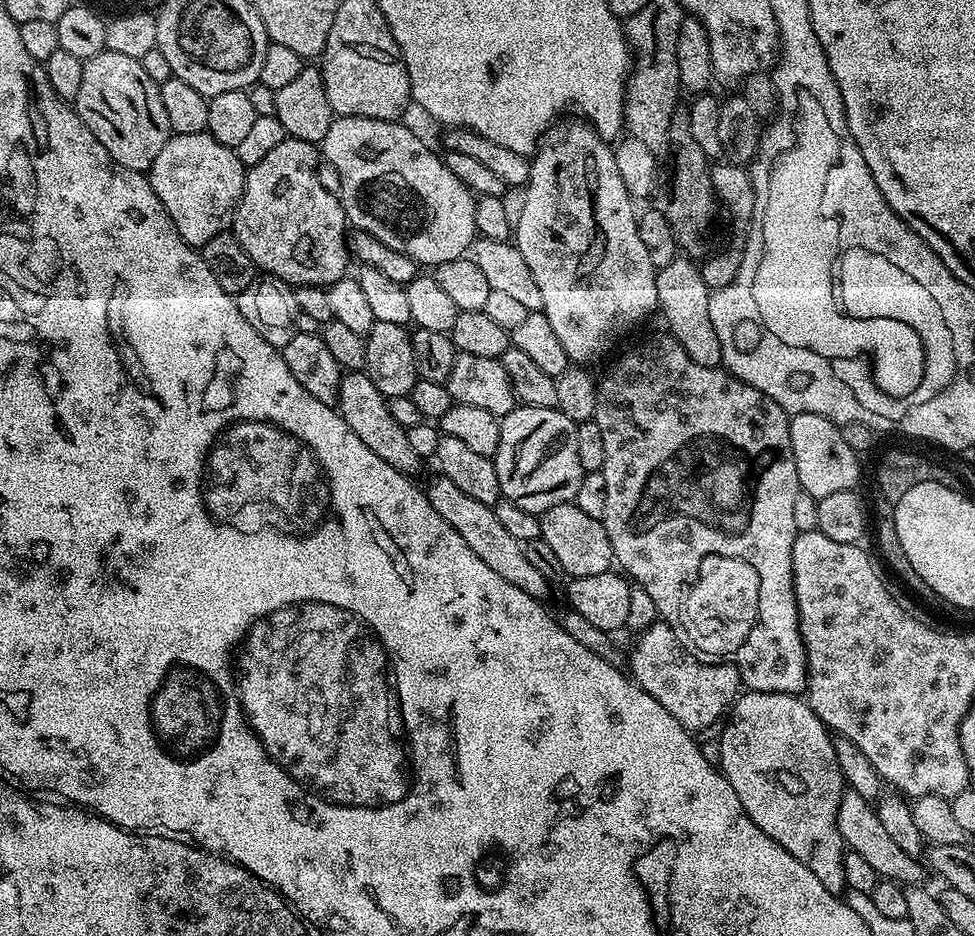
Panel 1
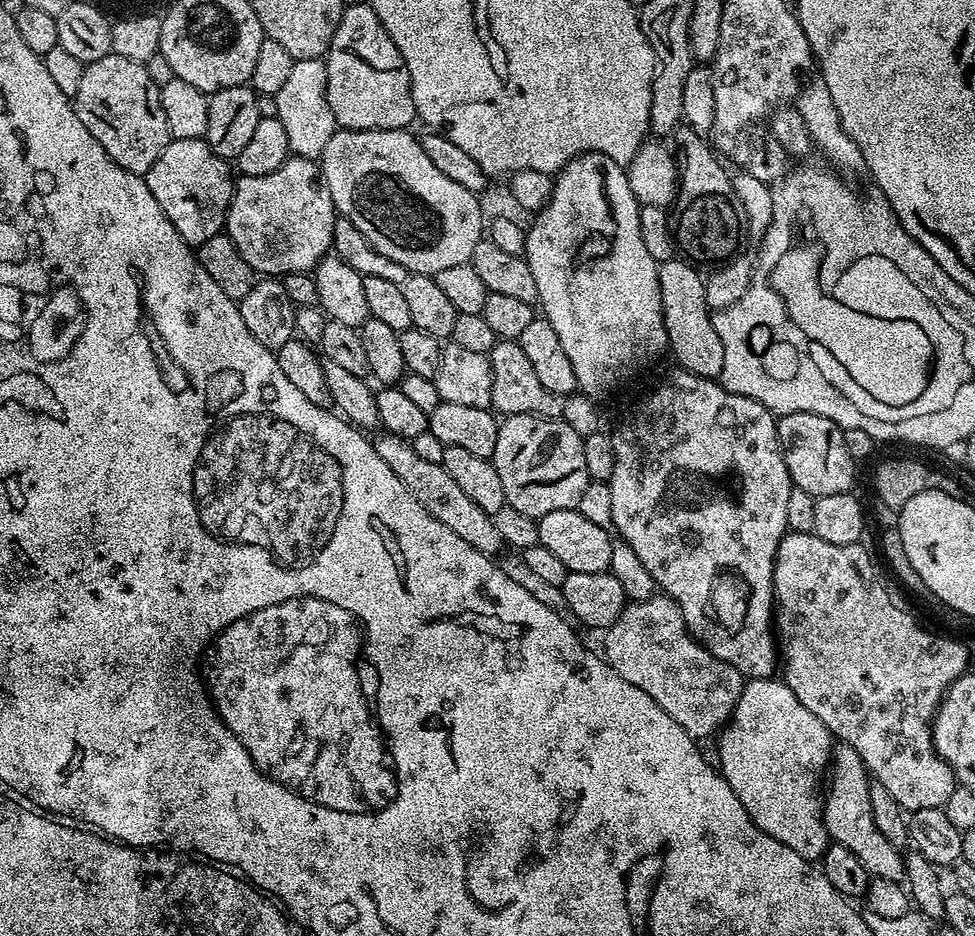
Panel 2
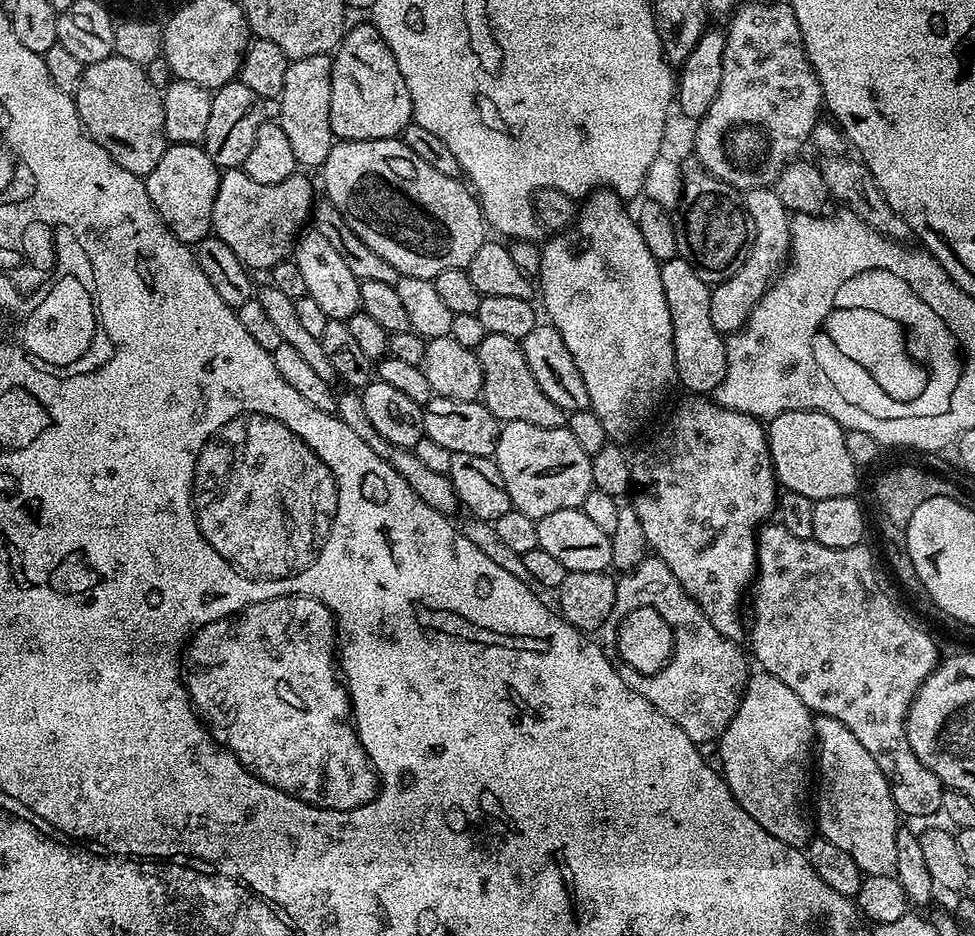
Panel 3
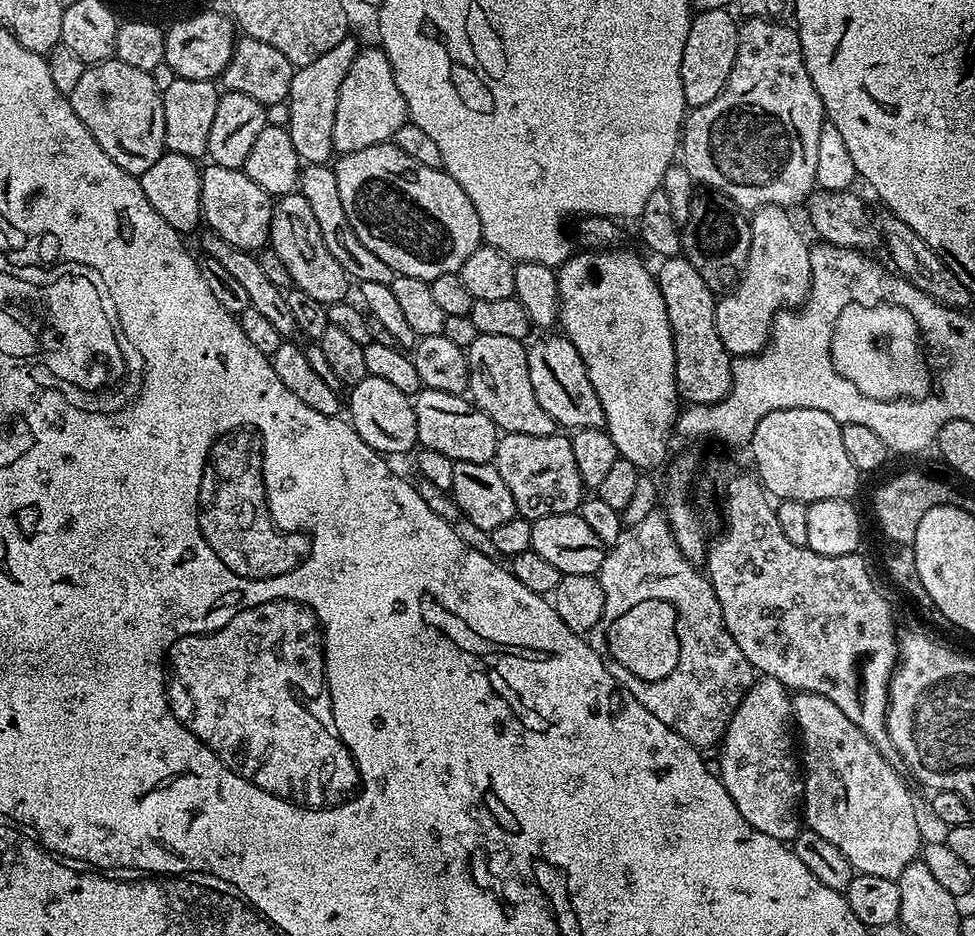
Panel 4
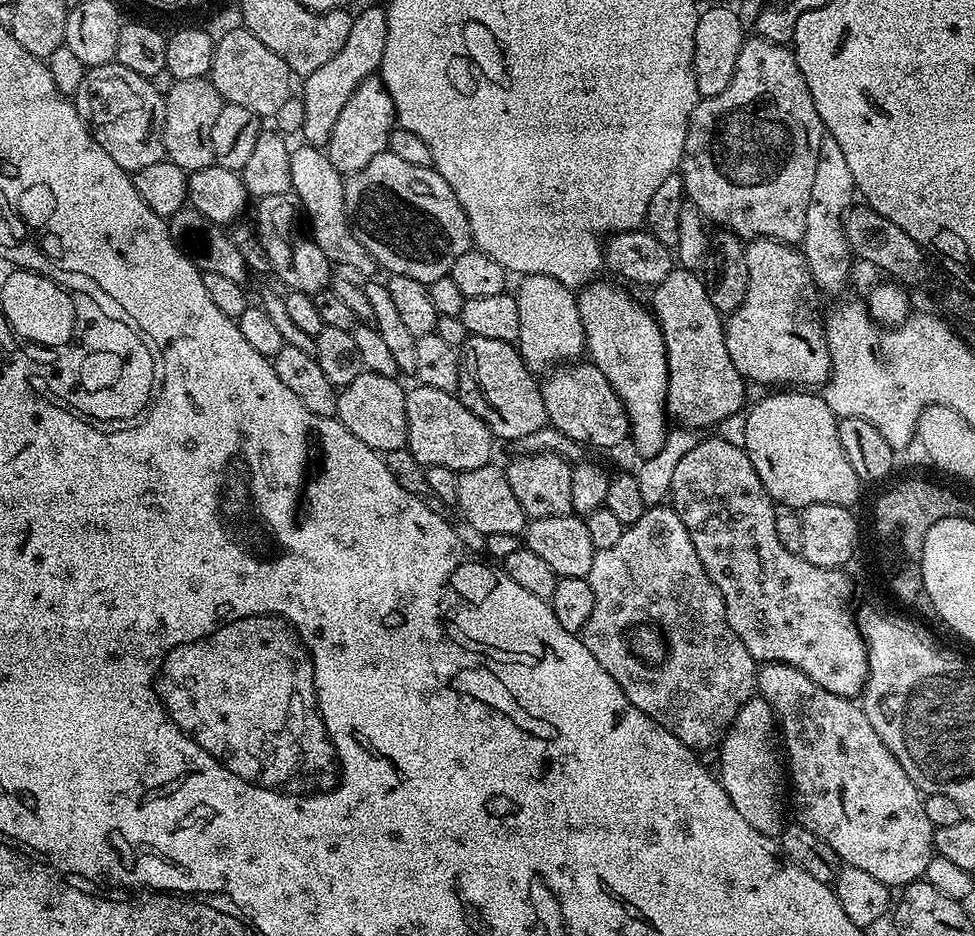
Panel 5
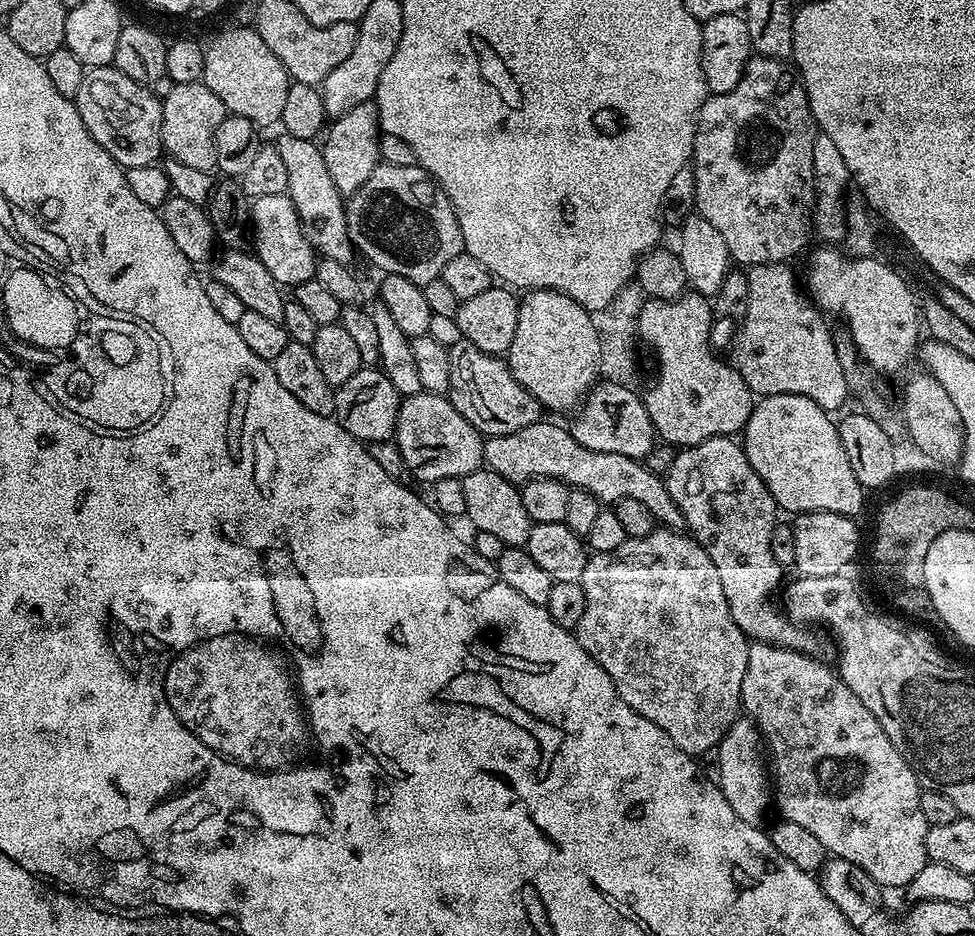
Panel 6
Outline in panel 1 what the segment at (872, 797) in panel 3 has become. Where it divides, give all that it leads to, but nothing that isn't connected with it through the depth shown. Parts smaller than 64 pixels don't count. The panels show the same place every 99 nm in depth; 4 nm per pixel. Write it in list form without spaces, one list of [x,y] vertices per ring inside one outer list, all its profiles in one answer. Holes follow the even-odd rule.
[[[845,791],[838,806],[836,821],[847,851],[859,854],[867,864],[874,866],[877,877],[893,880],[895,884],[901,886],[920,886],[925,883],[923,881],[925,865],[923,863],[920,865],[921,861],[917,857],[906,854],[906,850],[902,850],[902,846],[896,845],[894,838],[890,838],[890,834],[886,834],[873,801],[862,798],[862,794],[857,792]]]

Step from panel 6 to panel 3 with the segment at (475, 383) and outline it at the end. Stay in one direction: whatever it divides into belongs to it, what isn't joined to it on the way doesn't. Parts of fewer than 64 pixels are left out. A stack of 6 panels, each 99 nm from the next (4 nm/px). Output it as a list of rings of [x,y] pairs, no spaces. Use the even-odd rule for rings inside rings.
[[[485,334],[482,342],[474,349],[482,366],[482,403],[501,422],[530,422],[534,426],[562,428],[568,423],[569,413],[564,412],[534,382],[530,366],[526,366],[524,345],[506,334]]]

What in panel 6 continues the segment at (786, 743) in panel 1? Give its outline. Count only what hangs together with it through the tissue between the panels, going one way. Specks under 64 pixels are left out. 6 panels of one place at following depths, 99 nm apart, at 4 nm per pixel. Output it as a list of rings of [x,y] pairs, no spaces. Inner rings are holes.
[[[737,718],[730,726],[728,733],[720,739],[720,777],[718,783],[726,802],[742,818],[742,822],[750,822],[757,826],[763,825],[768,816],[768,808],[773,807],[774,792],[770,787],[770,772],[766,767],[766,752],[762,747],[760,730],[755,720]]]

